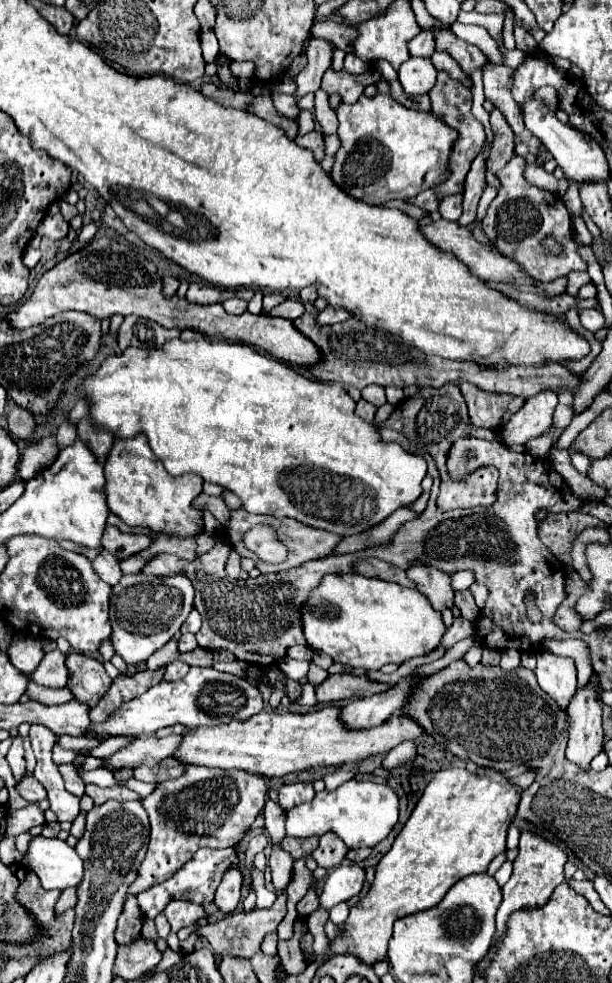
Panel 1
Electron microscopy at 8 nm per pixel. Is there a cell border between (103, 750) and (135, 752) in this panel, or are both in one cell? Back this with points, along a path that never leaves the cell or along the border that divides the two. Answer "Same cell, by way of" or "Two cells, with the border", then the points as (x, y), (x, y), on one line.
Two cells, with the border (104, 759), (130, 745), (137, 737)

